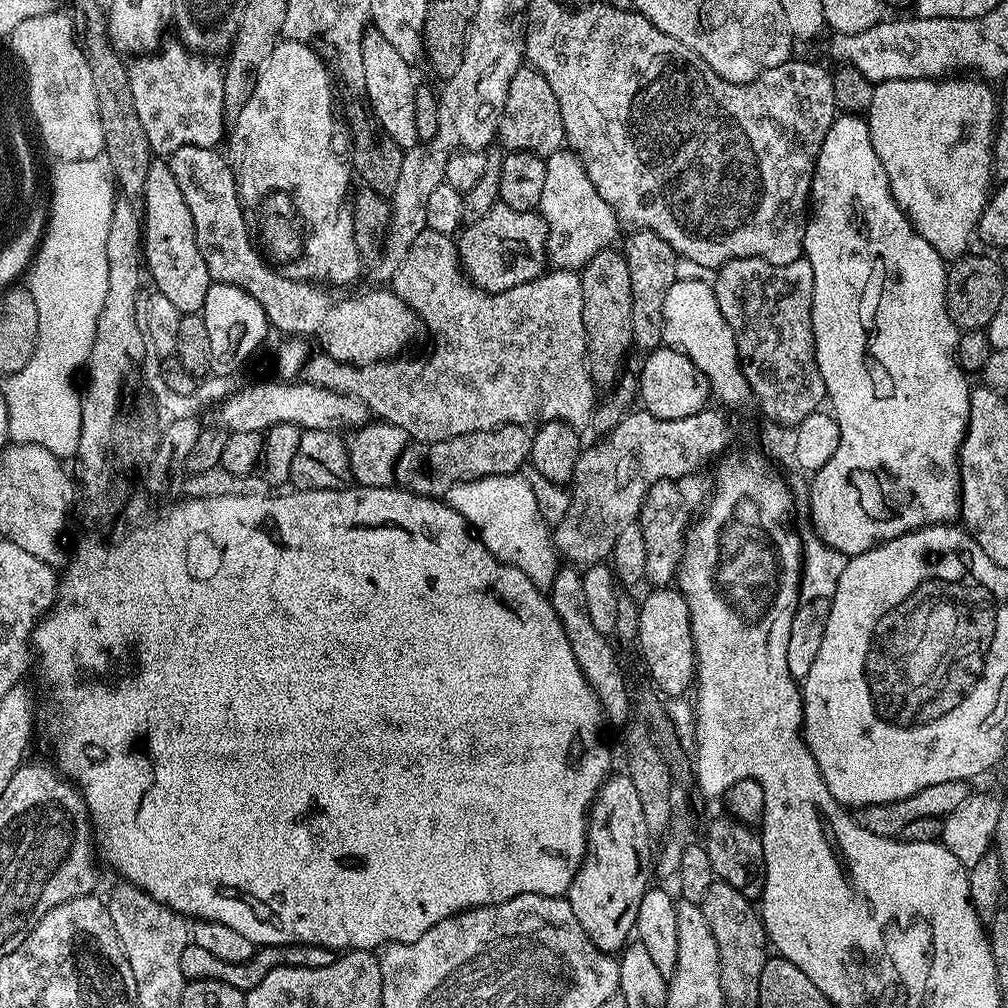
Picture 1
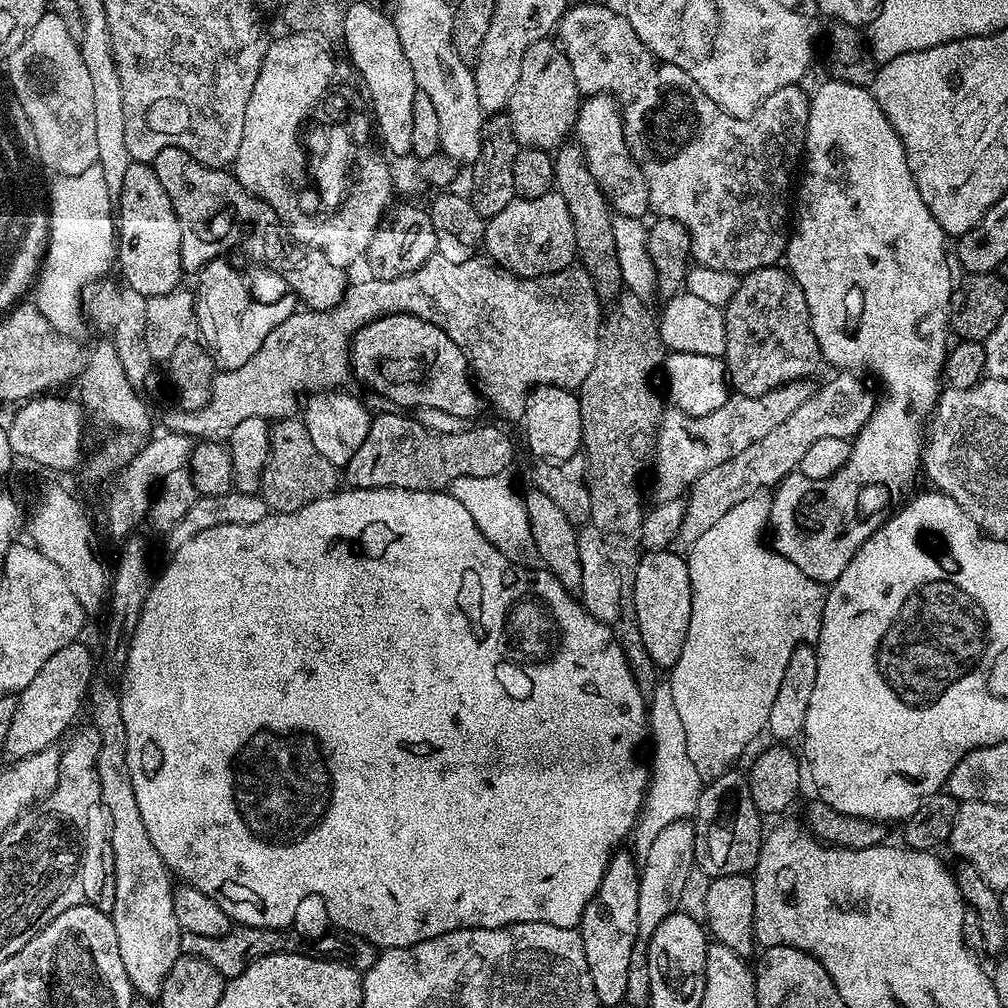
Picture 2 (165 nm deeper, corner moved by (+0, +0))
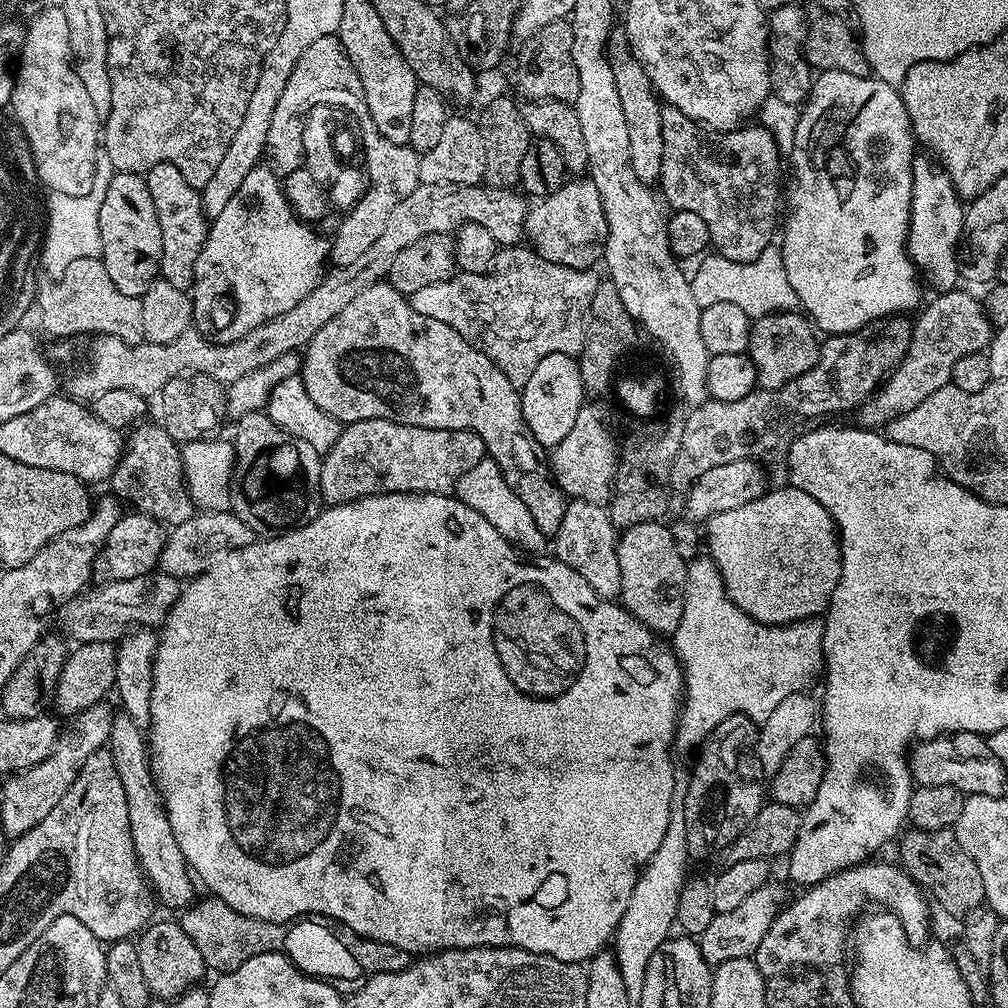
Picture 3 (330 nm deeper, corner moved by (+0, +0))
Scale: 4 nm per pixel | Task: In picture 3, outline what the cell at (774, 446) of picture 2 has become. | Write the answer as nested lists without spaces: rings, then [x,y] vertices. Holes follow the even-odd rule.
[[[953,290],[933,295],[933,300],[923,305],[920,317],[915,317],[912,325],[912,341],[900,365],[891,376],[859,405],[859,427],[880,430],[887,426],[898,414],[914,410],[914,406],[926,402],[934,390],[952,383],[954,362],[966,358],[966,354],[984,352],[992,342],[994,325],[984,312],[984,305],[968,292]]]

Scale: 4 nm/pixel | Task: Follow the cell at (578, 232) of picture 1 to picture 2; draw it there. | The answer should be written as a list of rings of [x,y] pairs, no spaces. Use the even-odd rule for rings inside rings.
[[[588,94],[583,97],[574,140],[584,150],[590,174],[594,174],[601,188],[610,193],[611,207],[622,216],[647,217],[650,212],[650,190],[646,186],[646,174],[642,174],[624,137],[622,108],[615,96]]]

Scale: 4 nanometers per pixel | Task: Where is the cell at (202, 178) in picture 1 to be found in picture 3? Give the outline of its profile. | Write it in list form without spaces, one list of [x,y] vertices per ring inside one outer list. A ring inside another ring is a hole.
[[[170,162],[154,166],[146,174],[150,198],[154,198],[154,211],[158,213],[158,226],[162,226],[162,262],[159,279],[170,282],[177,290],[188,292],[194,282],[194,266],[198,254],[208,237],[209,217],[204,214],[200,192]]]

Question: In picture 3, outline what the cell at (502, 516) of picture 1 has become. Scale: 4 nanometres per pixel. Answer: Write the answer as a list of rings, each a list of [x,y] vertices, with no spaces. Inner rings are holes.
[[[485,458],[478,462],[478,466],[466,470],[466,474],[458,478],[454,495],[457,500],[470,506],[470,510],[478,510],[478,514],[482,514],[482,518],[486,518],[486,522],[490,522],[490,526],[494,526],[494,530],[498,530],[498,534],[502,534],[502,538],[506,538],[506,542],[513,544],[519,551],[525,554],[544,554],[547,548],[549,551],[549,537],[538,530],[538,522],[534,522],[530,510],[526,510],[522,498],[510,490],[510,482],[506,482],[502,470],[494,461]]]

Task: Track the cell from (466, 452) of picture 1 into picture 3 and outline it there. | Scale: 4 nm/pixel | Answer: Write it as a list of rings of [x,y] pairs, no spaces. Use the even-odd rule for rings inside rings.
[[[366,418],[362,422],[343,425],[338,434],[338,442],[334,442],[334,446],[329,452],[323,453],[320,462],[322,466],[320,499],[325,505],[331,506],[333,504],[350,504],[353,500],[360,500],[364,496],[377,496],[378,494],[390,494],[391,492],[438,492],[448,494],[455,489],[458,478],[462,478],[462,474],[466,474],[466,470],[478,466],[478,462],[482,462],[485,458],[486,453],[482,438],[478,438],[478,434],[474,434],[470,430],[438,430],[437,428],[423,428],[422,426],[406,426],[400,423],[399,420]]]

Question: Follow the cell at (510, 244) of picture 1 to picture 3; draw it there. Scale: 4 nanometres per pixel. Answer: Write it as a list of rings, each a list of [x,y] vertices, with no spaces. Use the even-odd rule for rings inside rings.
[[[572,178],[554,194],[537,199],[524,219],[524,236],[532,251],[550,262],[571,268],[596,268],[604,259],[608,237],[606,210],[598,186],[587,178]]]

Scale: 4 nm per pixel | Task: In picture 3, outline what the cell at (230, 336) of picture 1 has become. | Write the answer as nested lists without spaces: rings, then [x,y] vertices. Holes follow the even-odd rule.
[[[267,163],[256,164],[254,170],[250,170],[250,174],[246,174],[246,179],[242,181],[242,186],[238,186],[238,194],[234,194],[234,198],[230,198],[230,202],[226,202],[226,207],[222,209],[222,214],[211,217],[208,226],[208,237],[196,259],[194,282],[190,289],[192,323],[195,331],[201,332],[205,340],[213,340],[216,344],[234,342],[238,338],[250,334],[250,330],[254,330],[254,326],[262,326],[262,322],[266,322],[270,318],[278,318],[278,314],[286,314],[286,310],[291,310],[293,306],[298,306],[298,302],[302,302],[302,298],[306,298],[306,294],[310,294],[310,290],[314,290],[314,286],[324,275],[326,261],[330,256],[329,241],[327,239],[323,240],[315,230],[316,228],[311,223],[305,223],[292,212],[287,198],[284,197],[281,177]]]

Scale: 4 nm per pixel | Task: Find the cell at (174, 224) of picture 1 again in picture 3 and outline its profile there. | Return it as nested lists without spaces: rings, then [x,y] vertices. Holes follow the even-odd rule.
[[[113,171],[110,178],[110,186],[106,186],[106,198],[102,198],[102,210],[98,210],[98,234],[100,235],[100,255],[99,258],[105,264],[105,268],[114,286],[123,294],[141,297],[150,290],[152,283],[156,281],[160,274],[160,263],[162,262],[162,226],[158,226],[158,213],[154,211],[154,198],[150,198],[148,181],[138,172],[117,172]]]

